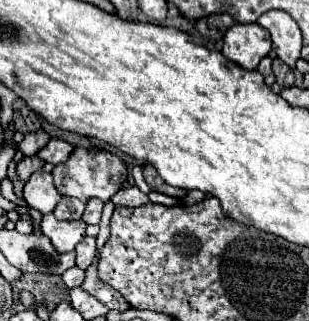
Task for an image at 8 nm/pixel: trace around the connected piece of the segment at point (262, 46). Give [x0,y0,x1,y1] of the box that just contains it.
[223,23,271,69]

